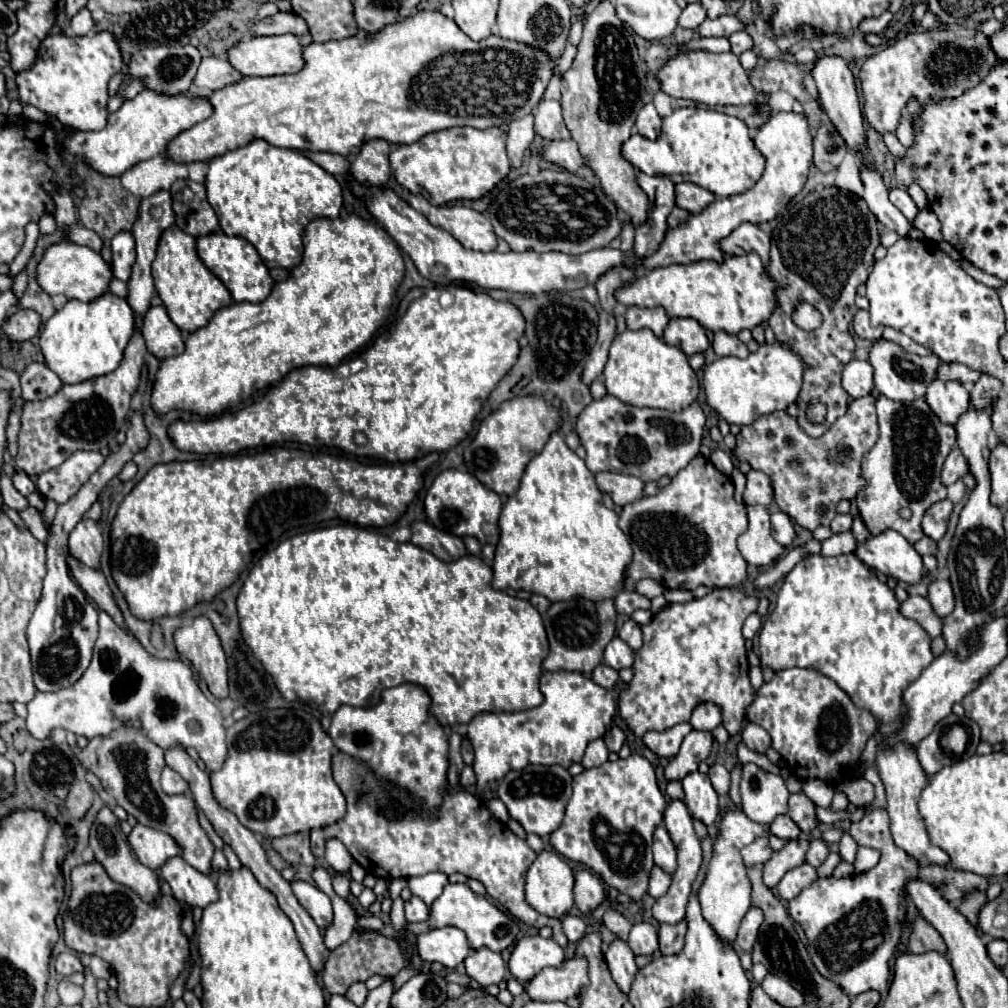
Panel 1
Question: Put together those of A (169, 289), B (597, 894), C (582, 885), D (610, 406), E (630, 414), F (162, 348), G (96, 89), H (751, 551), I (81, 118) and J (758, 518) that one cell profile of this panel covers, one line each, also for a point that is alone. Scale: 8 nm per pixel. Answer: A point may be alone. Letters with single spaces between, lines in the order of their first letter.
A
B C
D E
F
G I
H J

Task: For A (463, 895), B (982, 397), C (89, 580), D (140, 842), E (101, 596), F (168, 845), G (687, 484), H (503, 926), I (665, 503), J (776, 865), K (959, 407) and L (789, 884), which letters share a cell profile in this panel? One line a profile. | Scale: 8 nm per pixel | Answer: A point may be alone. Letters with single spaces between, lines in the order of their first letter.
A H
B
C E
D F
G I
J
K
L

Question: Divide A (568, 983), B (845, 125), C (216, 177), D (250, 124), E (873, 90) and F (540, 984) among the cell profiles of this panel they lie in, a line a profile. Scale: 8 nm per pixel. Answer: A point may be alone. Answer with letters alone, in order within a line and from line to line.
A F
B
C
D
E

